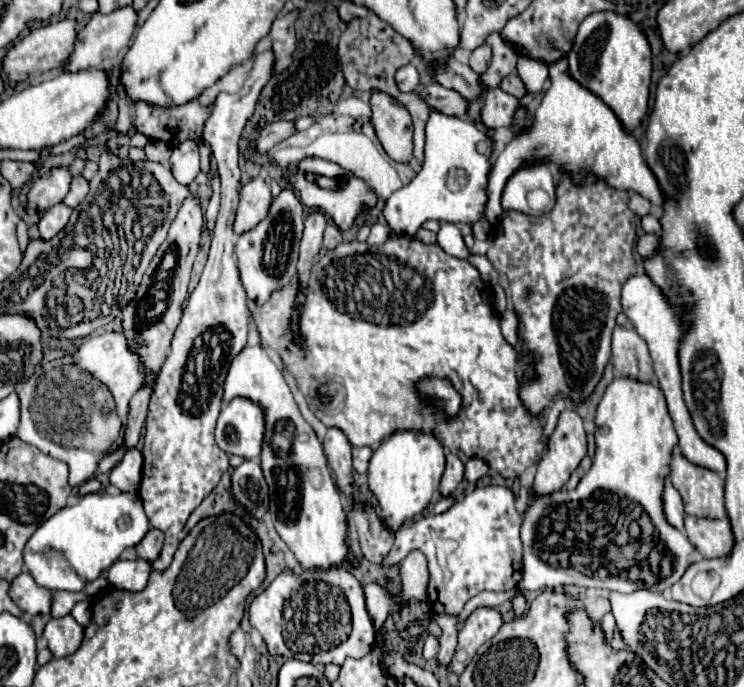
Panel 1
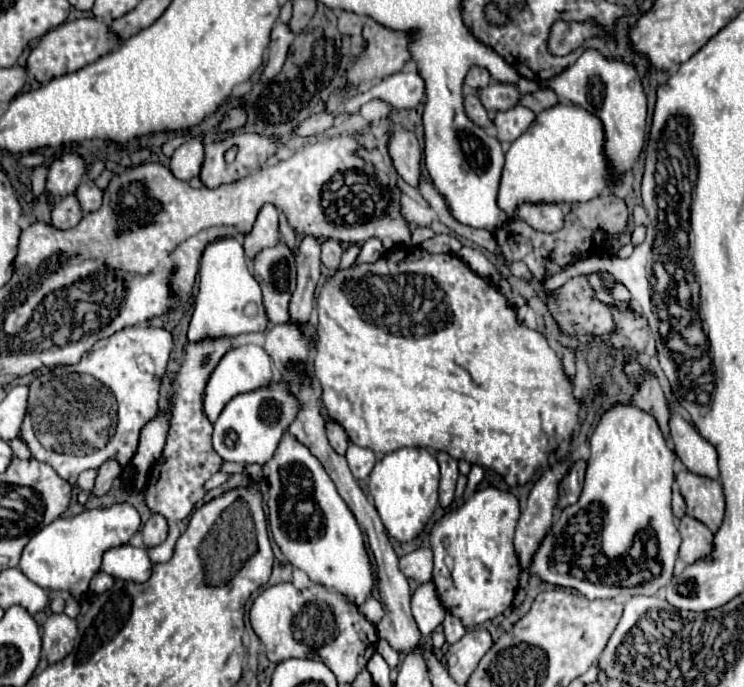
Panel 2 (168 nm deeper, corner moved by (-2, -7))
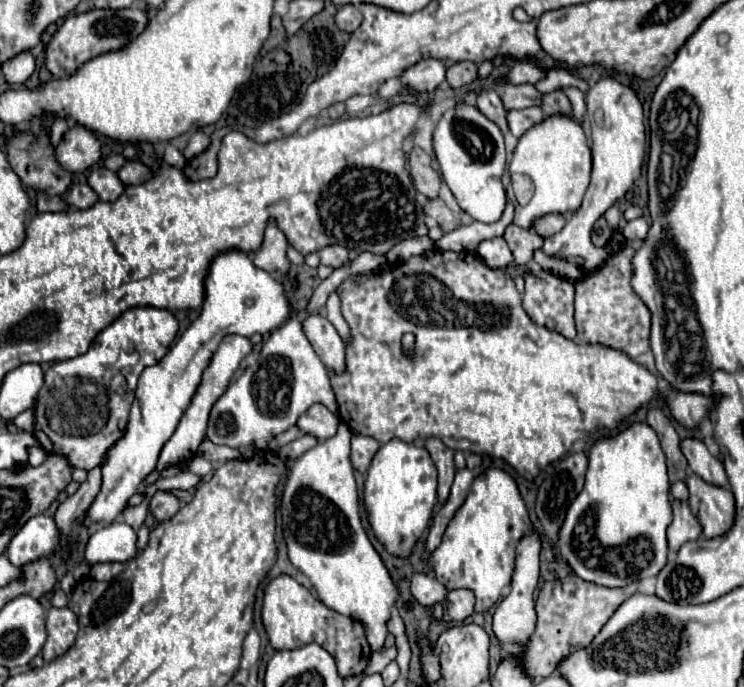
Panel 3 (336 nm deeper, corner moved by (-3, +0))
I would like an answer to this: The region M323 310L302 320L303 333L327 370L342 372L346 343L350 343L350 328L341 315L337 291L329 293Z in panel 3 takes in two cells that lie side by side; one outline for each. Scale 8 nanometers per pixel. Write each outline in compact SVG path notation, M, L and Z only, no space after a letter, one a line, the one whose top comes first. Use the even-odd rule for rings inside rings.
M337 291L329 293L323 310L327 319L331 321L331 324L335 326L336 331L339 332L339 336L341 336L343 342L350 343L350 328L347 325L345 318L341 315L340 299Z
M325 312L309 314L302 320L303 333L311 343L311 347L317 353L317 356L323 362L323 365L327 367L328 371L342 372L345 366L345 348L346 343L343 342L339 332L336 331L335 326L331 324L325 315Z

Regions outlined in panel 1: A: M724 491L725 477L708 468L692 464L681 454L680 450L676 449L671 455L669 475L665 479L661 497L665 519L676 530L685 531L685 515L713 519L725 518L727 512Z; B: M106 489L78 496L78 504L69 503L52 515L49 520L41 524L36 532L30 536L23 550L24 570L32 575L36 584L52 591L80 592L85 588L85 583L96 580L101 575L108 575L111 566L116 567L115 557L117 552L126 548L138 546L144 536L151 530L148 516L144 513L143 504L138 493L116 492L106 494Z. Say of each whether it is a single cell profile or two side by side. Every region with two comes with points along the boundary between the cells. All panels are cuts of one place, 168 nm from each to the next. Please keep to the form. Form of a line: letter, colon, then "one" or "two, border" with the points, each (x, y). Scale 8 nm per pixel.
A: two, border (667, 479), (679, 493), (685, 514)
B: one

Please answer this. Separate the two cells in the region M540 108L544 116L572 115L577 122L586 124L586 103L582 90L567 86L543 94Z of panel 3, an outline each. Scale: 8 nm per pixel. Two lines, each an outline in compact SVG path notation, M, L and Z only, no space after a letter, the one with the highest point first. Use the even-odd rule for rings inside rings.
M567 86L562 87L560 90L563 91L567 98L571 101L572 104L572 116L580 122L582 125L586 124L586 103L585 95L582 90L579 90L575 87Z
M560 89L543 94L540 108L544 116L572 115L571 101Z

